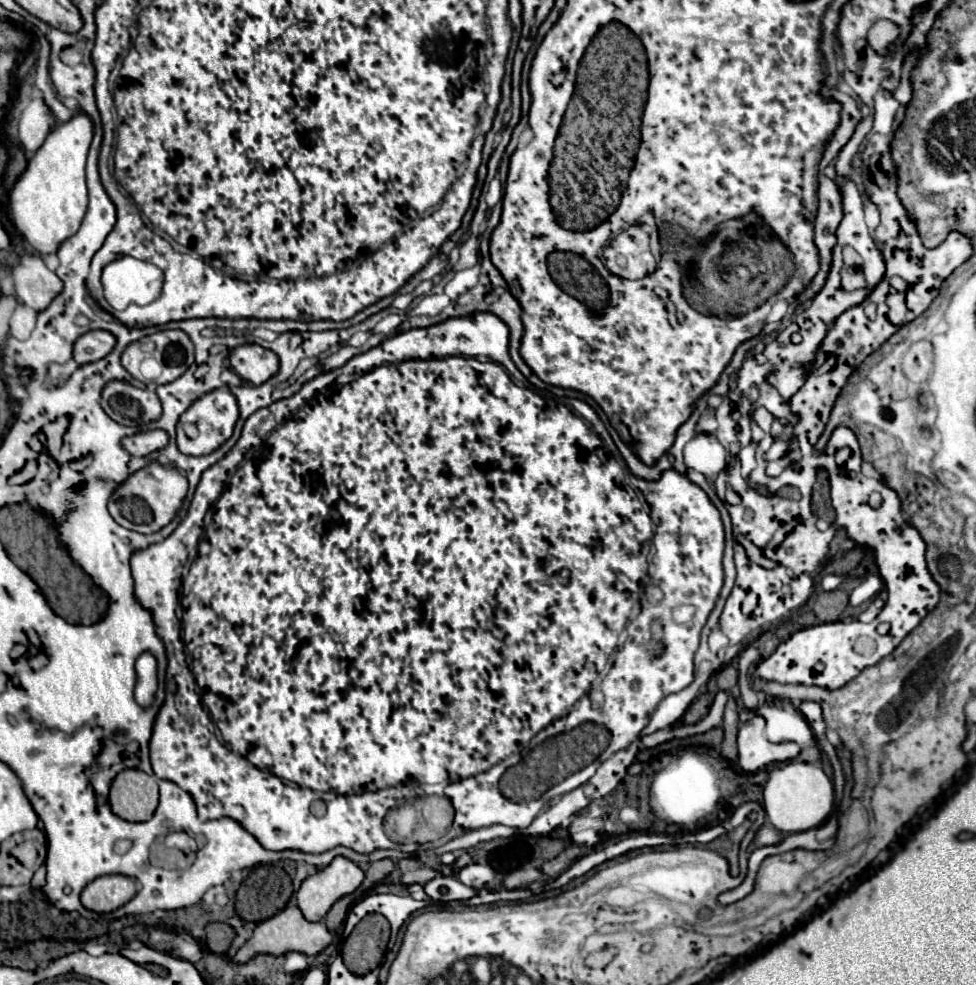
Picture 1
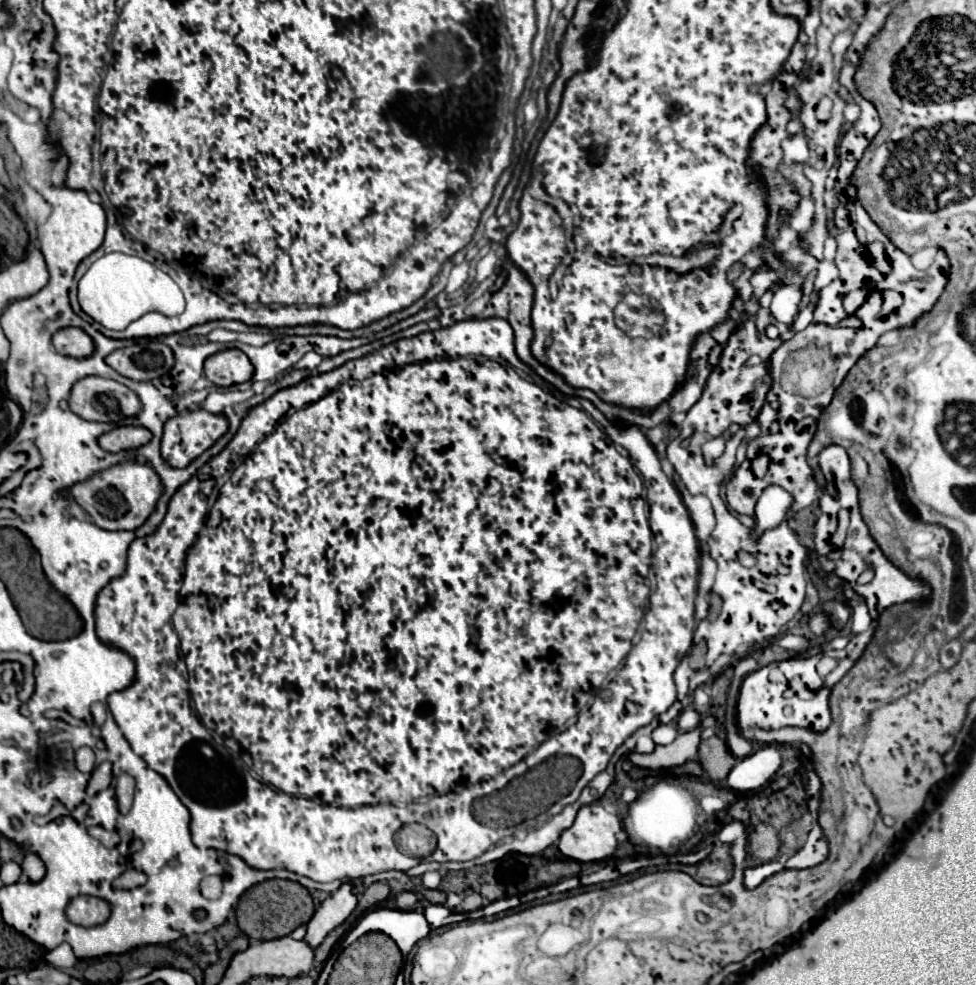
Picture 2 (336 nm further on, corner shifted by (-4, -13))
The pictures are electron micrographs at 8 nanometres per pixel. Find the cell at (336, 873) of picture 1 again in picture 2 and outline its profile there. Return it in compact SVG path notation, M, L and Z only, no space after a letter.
M343 884L317 908L313 918L307 922L305 942L311 948L317 948L325 940L325 936L335 930L335 926L343 924L345 918L353 912L353 908L357 906L357 896L351 892L351 888L351 884Z

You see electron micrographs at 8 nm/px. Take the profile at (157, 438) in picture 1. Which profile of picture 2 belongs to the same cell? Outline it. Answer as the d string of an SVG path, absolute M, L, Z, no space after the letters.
M119 426L99 436L99 446L107 452L135 450L151 440L151 432L143 426Z

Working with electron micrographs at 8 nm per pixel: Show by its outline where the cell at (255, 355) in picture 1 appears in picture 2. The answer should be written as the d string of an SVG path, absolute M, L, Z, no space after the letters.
M227 348L205 360L203 374L211 384L227 388L227 386L251 380L253 366L241 350Z

